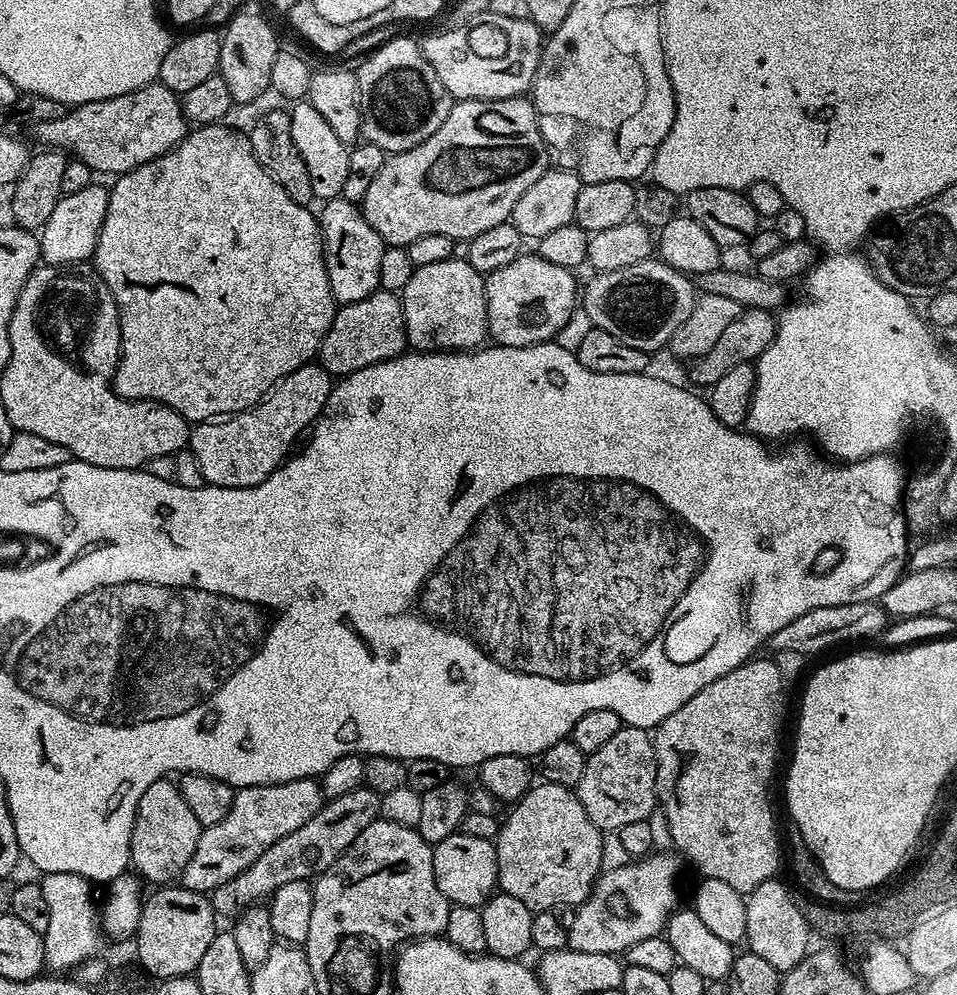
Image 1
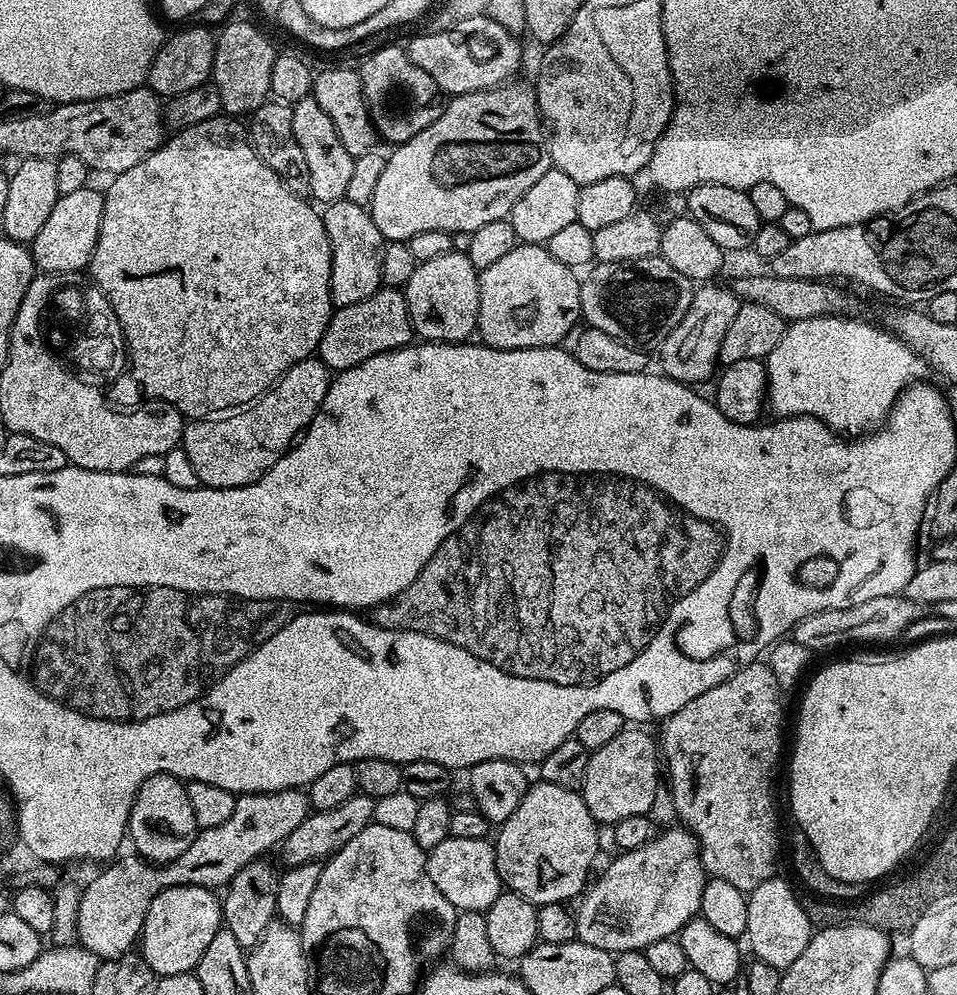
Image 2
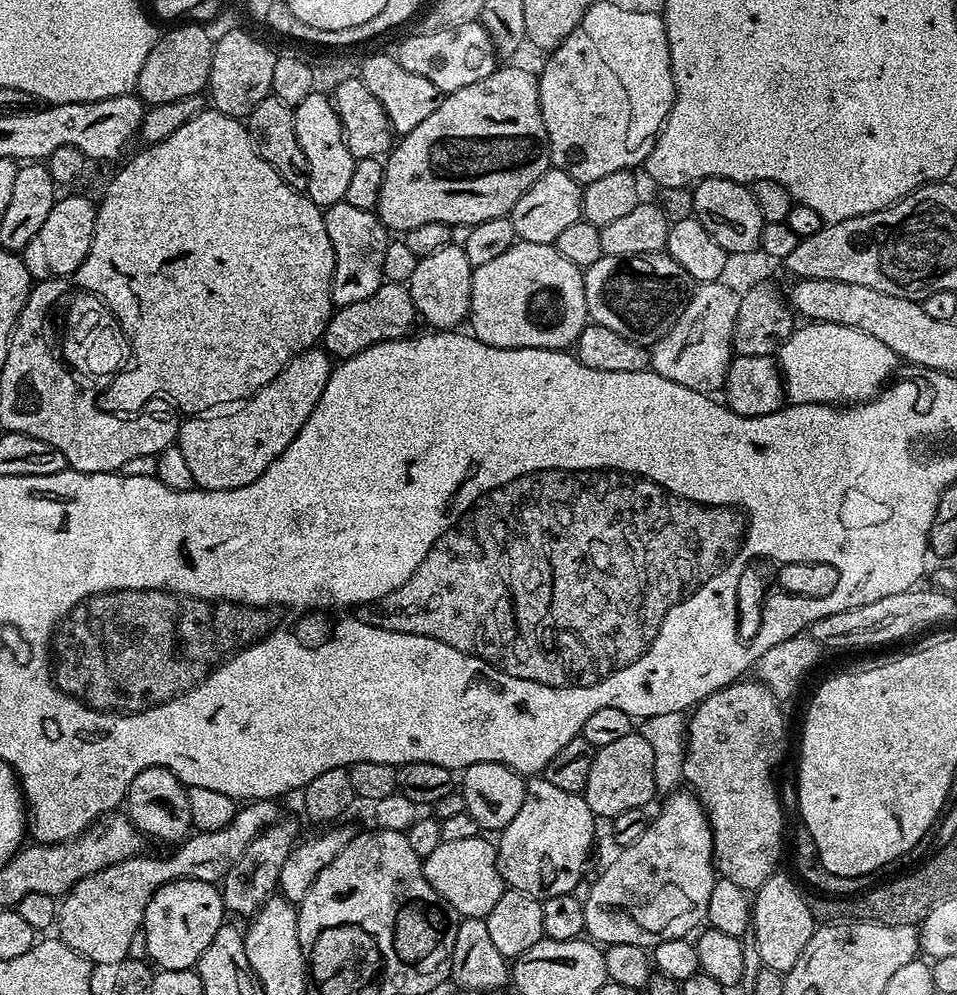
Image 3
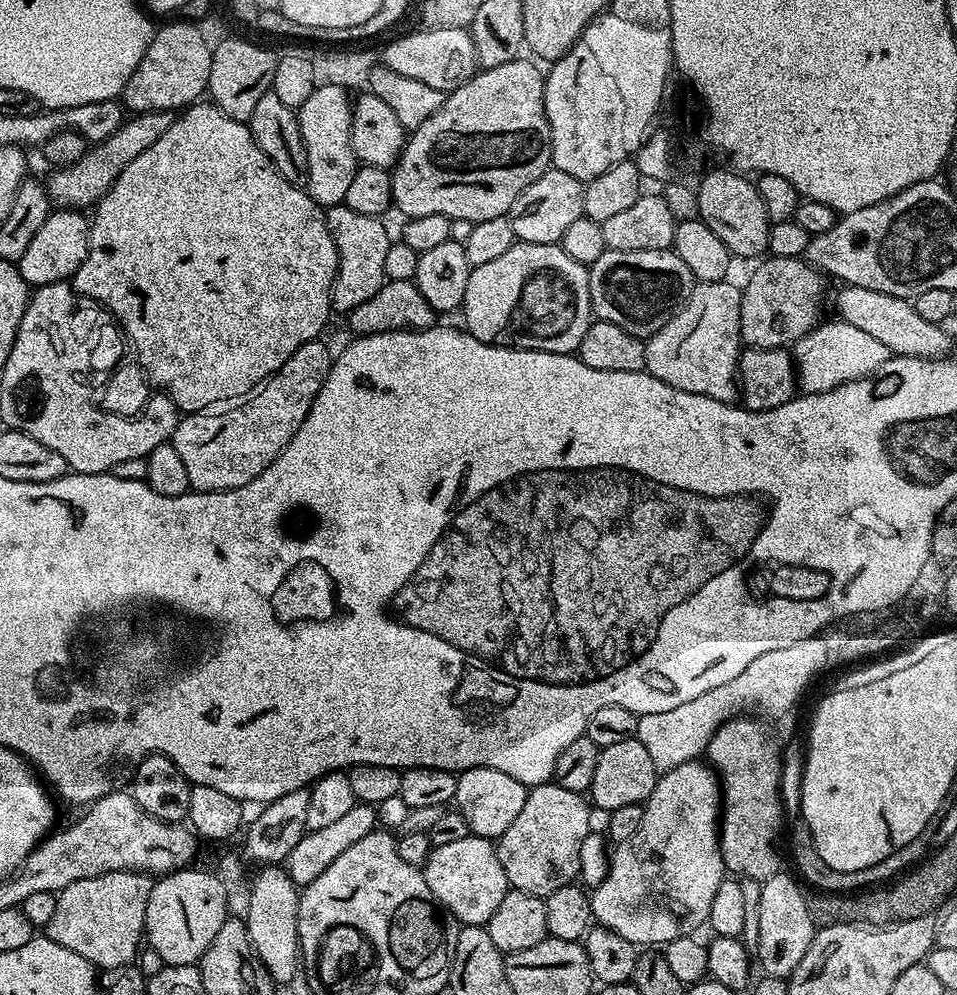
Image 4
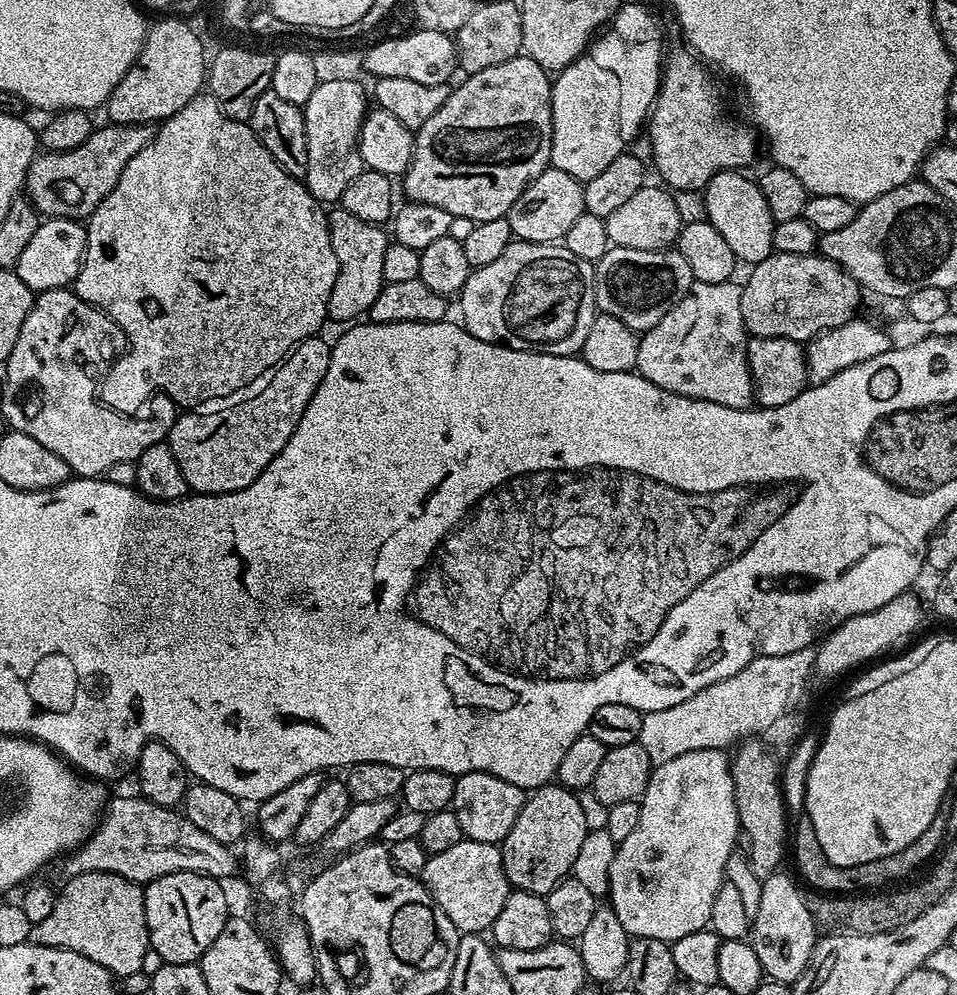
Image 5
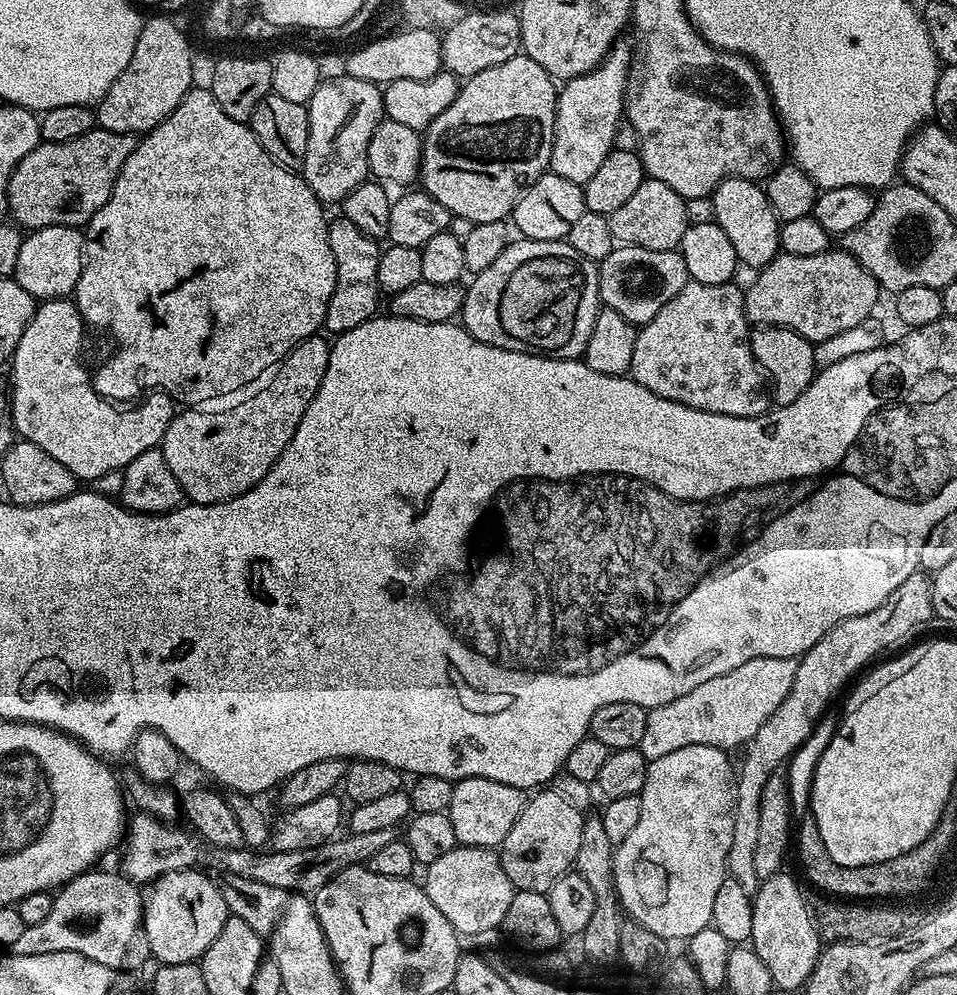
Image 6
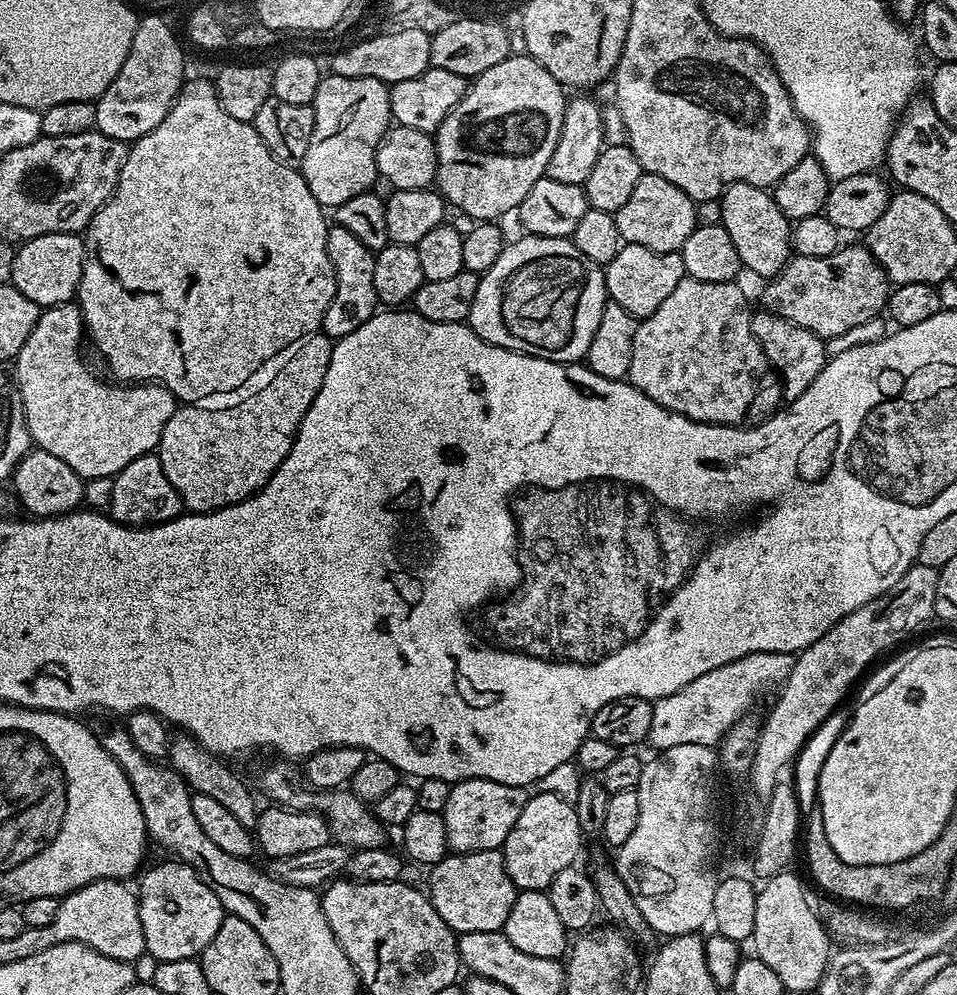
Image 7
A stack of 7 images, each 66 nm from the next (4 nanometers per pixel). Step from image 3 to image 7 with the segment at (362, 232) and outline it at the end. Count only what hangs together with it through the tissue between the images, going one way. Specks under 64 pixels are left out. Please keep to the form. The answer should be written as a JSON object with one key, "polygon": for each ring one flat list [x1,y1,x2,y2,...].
{"polygon":[[329,227,326,238,326,250,330,254,330,262,334,266,336,275,336,289,334,298,324,315,322,331,331,336,333,341,341,340,350,330,358,330,362,322,366,322,378,311,378,301,374,290,374,262,375,255,364,248,354,234,345,228]]}

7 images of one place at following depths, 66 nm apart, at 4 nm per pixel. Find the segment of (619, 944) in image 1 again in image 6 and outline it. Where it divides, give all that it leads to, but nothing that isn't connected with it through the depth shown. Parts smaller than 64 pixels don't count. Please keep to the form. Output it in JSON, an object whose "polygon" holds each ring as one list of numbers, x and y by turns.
{"polygon":[[690,745,682,749,673,750,670,754,665,754,657,760,651,761,648,765,646,782,640,791,640,801,642,802,642,814,638,817,633,832,626,837,626,842,615,845,613,851,613,882,616,884,616,894,620,902,621,909,631,919,637,920,642,926,654,930,665,942,680,940,686,942,698,930,709,927,714,914,714,897,718,895,718,886,726,878,728,871,727,856,730,854,731,838,734,833,735,806,736,806,736,786,737,777,734,775,734,764,725,749,710,745]]}

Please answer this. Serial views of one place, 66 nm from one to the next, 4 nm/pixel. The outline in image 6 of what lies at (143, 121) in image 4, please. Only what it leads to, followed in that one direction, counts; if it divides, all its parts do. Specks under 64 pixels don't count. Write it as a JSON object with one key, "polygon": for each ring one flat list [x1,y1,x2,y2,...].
{"polygon":[[99,126,70,142,42,142,30,150,30,154,26,154,12,172,8,183,11,219,24,230,87,225,92,215,110,198,114,182,137,143,133,134,118,134]]}

